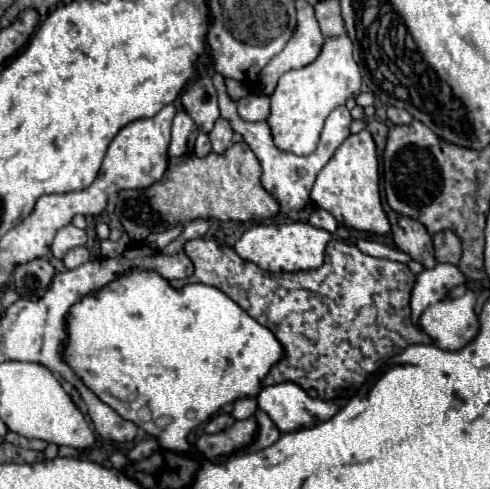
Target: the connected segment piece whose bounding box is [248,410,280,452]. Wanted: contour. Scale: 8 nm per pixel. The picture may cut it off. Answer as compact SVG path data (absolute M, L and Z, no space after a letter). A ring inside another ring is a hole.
M264 410L256 412L256 420L258 420L258 436L256 436L256 442L248 448L248 452L266 448L280 438L280 430L274 426L274 422L270 420L270 416Z

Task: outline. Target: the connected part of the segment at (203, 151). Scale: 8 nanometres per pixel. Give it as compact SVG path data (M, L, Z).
M198 134L198 140L196 140L196 148L194 148L194 152L196 152L196 156L198 158L204 158L204 156L208 156L210 152L212 152L212 148L210 148L210 140L208 140L208 134Z

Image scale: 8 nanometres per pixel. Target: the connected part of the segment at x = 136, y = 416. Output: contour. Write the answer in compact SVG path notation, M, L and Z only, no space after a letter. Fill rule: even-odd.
M126 270L122 278L114 278L114 282L108 282L100 292L86 294L82 300L78 300L68 316L66 316L66 344L64 344L64 362L74 370L74 374L112 410L116 410L122 418L134 422L136 426L144 428L148 434L158 438L160 446L164 450L174 450L176 454L184 454L190 450L190 444L186 436L200 426L204 420L208 420L212 414L216 414L224 404L230 404L238 398L248 398L248 396L258 396L260 392L260 382L268 374L268 370L280 360L282 356L282 346L276 340L276 336L262 324L258 324L246 310L242 310L230 296L222 294L222 290L206 284L186 284L182 288L172 288L166 278L158 278L154 270Z

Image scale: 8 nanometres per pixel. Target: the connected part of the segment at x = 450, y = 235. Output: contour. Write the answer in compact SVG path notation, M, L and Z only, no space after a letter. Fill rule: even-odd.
M442 230L434 234L434 250L436 250L438 262L456 266L462 256L462 242L452 230Z

